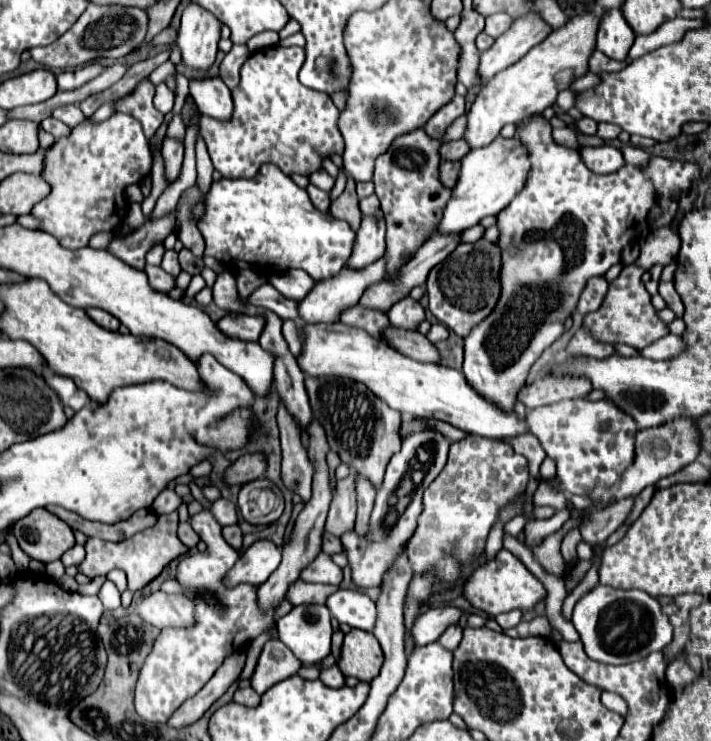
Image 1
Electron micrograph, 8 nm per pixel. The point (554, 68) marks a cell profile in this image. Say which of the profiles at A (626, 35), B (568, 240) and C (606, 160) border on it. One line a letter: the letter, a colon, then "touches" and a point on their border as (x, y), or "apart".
A: touches (597, 30)
B: touches (527, 116)
C: apart

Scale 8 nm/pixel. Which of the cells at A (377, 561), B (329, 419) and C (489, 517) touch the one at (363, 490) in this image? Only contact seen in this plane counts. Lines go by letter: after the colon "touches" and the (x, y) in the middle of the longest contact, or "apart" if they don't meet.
A: touches (369, 519)
B: touches (367, 481)
C: apart

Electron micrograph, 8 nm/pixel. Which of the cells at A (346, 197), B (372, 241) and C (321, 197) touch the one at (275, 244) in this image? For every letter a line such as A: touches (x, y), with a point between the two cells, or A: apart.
A: touches (342, 220)
B: touches (351, 250)
C: touches (313, 204)

